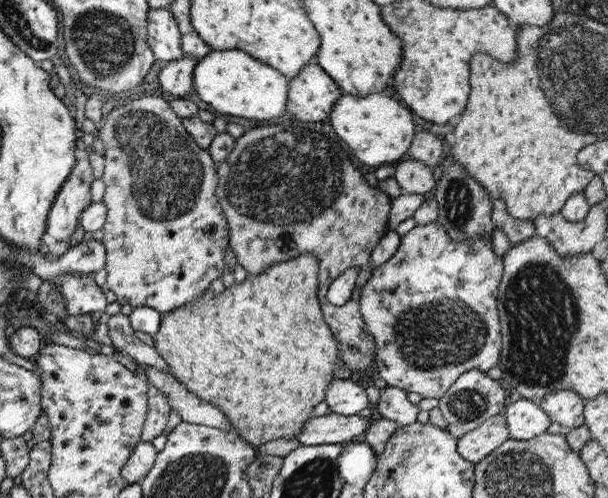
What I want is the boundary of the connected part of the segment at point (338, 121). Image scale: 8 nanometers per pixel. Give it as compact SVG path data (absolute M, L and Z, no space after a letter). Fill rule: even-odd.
M340 94L328 116L328 124L352 154L366 166L386 166L400 160L414 133L412 114L386 94L369 94L361 97Z

